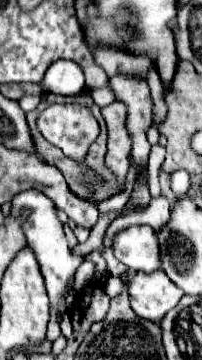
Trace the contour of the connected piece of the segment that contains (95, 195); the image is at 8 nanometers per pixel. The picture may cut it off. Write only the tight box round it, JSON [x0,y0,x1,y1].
[26,90,122,202]

